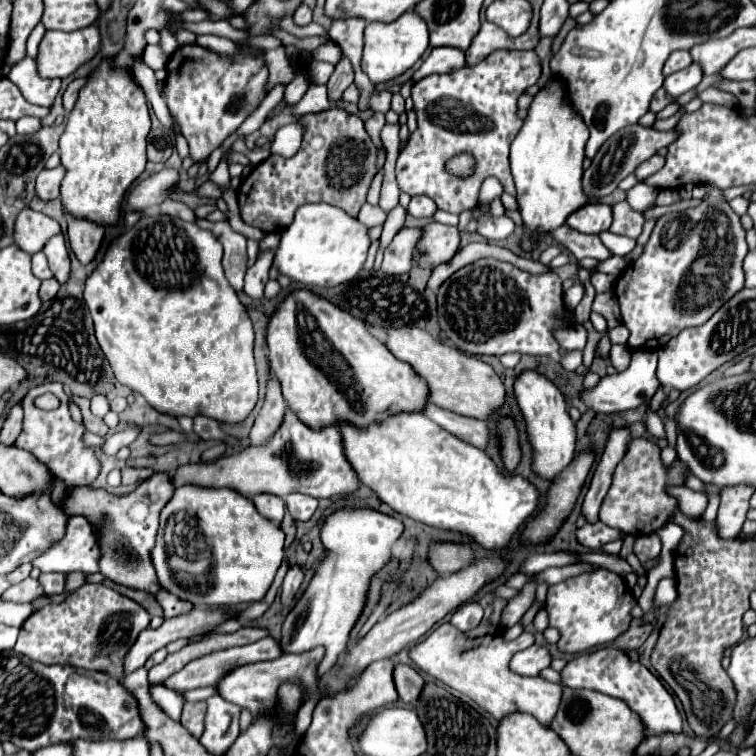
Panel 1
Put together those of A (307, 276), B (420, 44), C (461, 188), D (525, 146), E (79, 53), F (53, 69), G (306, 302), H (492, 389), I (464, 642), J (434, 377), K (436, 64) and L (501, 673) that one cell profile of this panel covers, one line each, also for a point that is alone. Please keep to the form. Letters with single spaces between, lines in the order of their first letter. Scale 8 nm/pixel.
A
B
C
D
E F
G
H J
I L
K

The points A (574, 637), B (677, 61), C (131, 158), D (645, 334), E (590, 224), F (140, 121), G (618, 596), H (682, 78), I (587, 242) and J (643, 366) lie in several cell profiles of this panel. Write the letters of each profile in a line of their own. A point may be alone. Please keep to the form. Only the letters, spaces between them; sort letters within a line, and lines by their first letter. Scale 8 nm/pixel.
A G
B
C F
D
E
H
I
J

